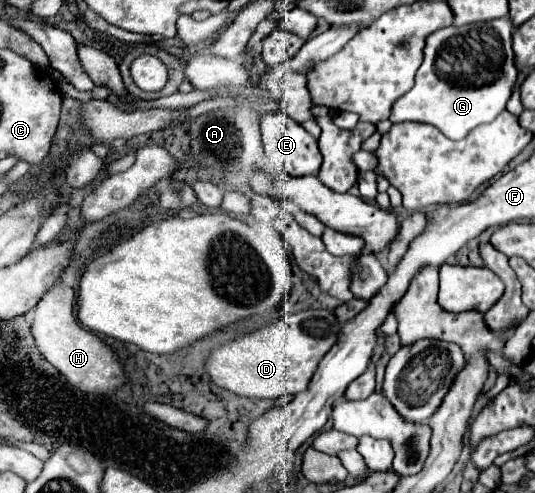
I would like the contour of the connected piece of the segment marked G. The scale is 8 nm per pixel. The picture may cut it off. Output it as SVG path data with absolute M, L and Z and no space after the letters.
M509 18L469 26L441 28L427 38L425 60L415 74L415 86L391 108L391 122L431 124L451 140L461 140L479 124L493 122L513 94L519 70L509 50L513 24Z

